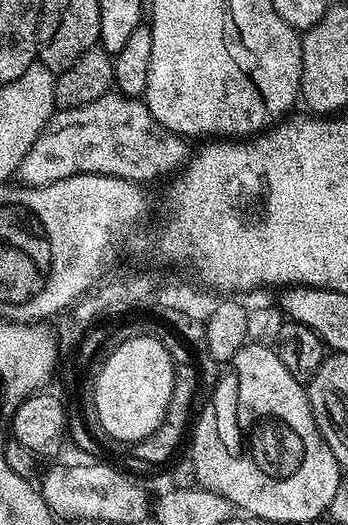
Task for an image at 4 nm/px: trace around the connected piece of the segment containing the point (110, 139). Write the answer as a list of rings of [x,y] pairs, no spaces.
[[[111,91],[92,103],[84,103],[84,107],[58,109],[36,143],[28,147],[28,155],[20,159],[16,177],[23,185],[47,185],[76,175],[108,175],[147,183],[157,177],[169,178],[177,174],[192,156],[191,150],[186,150],[186,145],[187,142],[177,133],[168,131],[158,125],[156,119],[152,119],[152,111],[148,111],[145,100],[124,97],[117,91]]]

